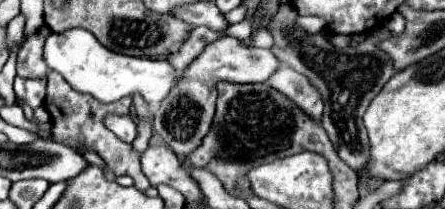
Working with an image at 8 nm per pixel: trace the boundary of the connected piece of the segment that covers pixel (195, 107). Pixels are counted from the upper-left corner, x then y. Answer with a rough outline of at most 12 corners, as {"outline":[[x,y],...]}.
{"outline":[[222,36],[182,72],[154,112],[176,154],[208,134],[218,82],[266,82],[264,48]]}

